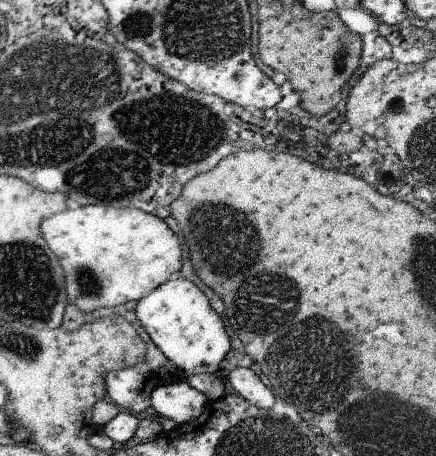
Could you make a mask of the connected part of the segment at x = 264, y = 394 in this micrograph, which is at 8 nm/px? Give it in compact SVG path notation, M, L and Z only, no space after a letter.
M236 368L225 373L227 384L240 396L258 408L272 408L274 394L262 384L262 380L250 368Z

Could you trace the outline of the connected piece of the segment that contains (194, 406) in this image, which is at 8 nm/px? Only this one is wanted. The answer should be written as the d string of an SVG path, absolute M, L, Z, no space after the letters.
M186 381L155 388L151 394L151 406L159 417L173 420L178 426L190 425L203 413L208 402L205 394Z

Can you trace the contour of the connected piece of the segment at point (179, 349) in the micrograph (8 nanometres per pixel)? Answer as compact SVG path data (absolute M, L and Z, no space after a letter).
M179 278L161 284L131 309L154 344L168 358L171 367L187 375L221 372L220 362L230 354L230 338L224 322L214 312L208 298L190 280Z

